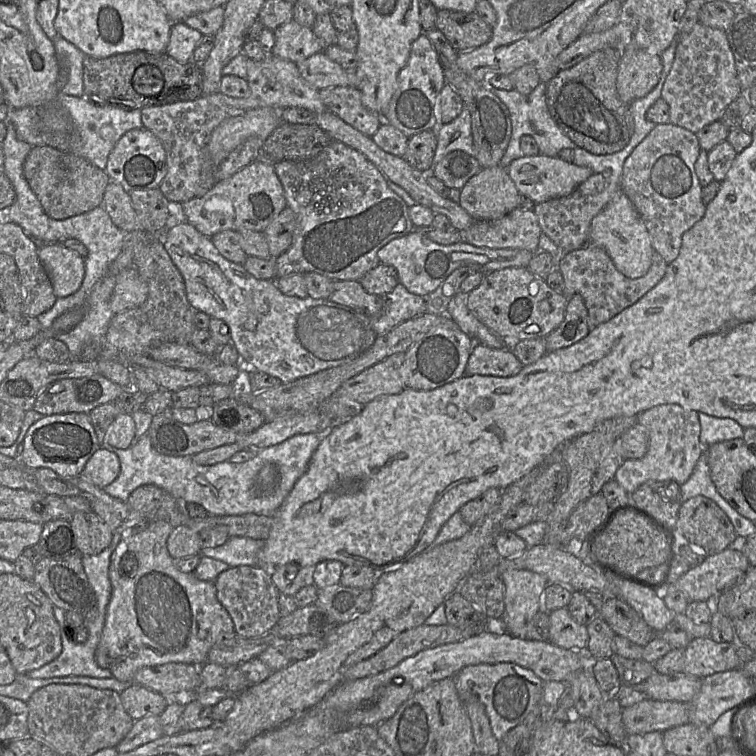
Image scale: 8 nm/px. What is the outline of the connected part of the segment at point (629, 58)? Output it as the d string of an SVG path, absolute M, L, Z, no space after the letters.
M624 49L620 54L617 94L626 105L645 97L660 80L661 56L640 49Z

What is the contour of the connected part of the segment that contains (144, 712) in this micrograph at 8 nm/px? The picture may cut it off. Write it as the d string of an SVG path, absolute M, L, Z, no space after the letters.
M134 683L120 693L120 697L123 708L135 721L160 716L168 706L164 695Z

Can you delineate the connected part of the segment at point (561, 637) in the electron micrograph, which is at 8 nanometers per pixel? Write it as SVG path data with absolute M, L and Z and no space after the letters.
M567 608L549 612L549 621L549 642L564 649L586 652L587 627L574 621Z

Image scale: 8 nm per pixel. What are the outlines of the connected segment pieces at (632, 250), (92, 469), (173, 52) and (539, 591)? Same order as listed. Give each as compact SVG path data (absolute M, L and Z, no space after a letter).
M622 191L592 220L589 243L603 248L617 270L627 278L640 278L651 267L654 248L650 235L634 205Z
M100 448L88 460L82 474L78 477L98 488L111 484L120 473L118 456L108 449Z
M174 22L171 26L166 53L180 63L192 62L195 48L203 35L184 22Z
M510 569L500 574L504 583L505 612L502 618L504 631L524 639L527 624L543 609L543 591L547 586L544 576L526 569Z

